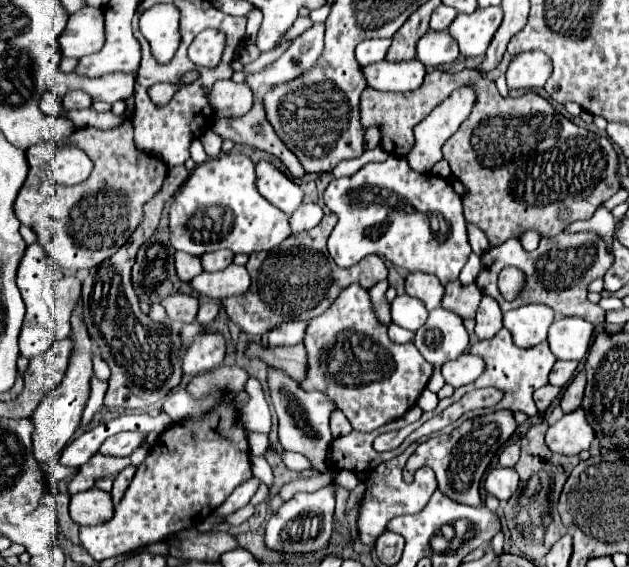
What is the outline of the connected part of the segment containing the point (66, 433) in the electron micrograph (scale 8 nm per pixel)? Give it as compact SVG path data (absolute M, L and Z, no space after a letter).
M78 310L72 312L70 324L72 324L72 332L70 332L72 352L70 352L70 364L68 364L66 378L62 380L62 384L58 384L52 392L48 392L42 398L42 402L38 404L38 408L32 416L32 422L34 422L34 432L32 432L34 456L38 458L38 462L44 462L44 464L56 460L56 456L62 454L64 446L68 444L68 440L78 430L84 406L86 406L88 396L90 396L90 380L94 376L94 370L92 370L92 340L86 332L86 326L84 326Z

